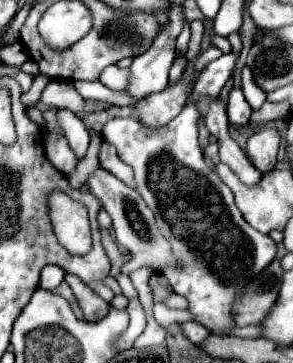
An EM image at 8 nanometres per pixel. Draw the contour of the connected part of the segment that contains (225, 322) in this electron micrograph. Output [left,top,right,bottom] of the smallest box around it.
[101,54,277,330]

